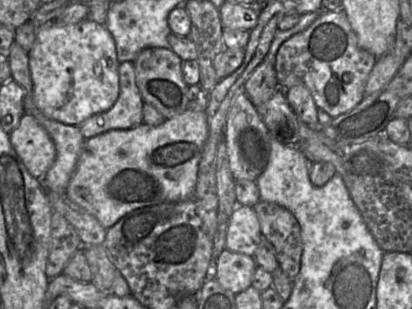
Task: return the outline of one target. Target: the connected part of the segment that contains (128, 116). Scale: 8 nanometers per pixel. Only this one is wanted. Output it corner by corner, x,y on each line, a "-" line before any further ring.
134,62
119,64
119,96
111,108
85,120
80,131
86,139
113,129
132,129
143,123
144,101
136,84

